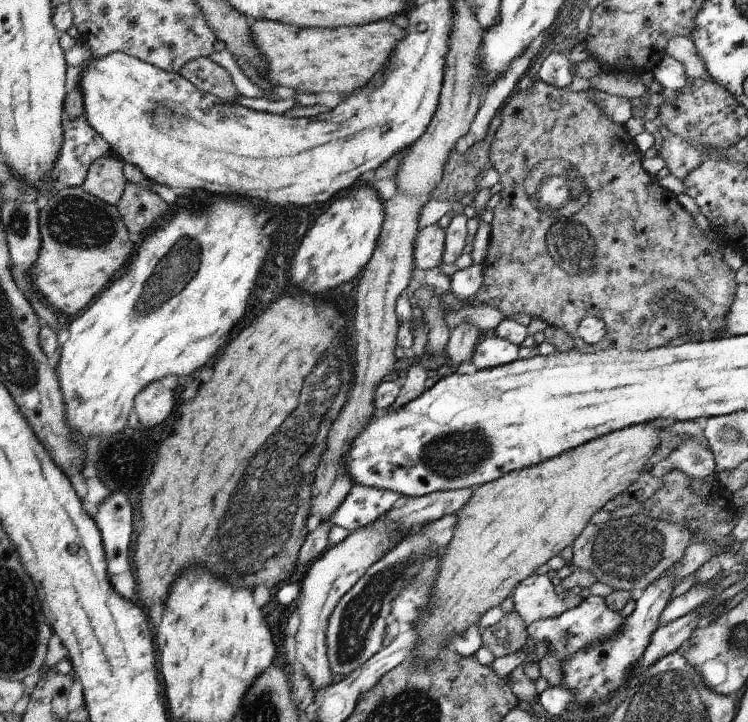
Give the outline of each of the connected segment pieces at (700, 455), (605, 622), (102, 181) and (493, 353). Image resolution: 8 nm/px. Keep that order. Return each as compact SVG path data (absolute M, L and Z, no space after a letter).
M684 437L670 456L654 465L650 473L656 477L664 477L673 471L682 472L692 479L712 476L715 472L713 453L696 438Z
M591 594L579 606L564 612L560 617L532 622L527 626L527 634L532 645L546 642L549 647L546 655L555 657L561 663L567 657L580 653L581 649L588 649L593 641L600 641L601 637L616 637L626 622L627 618L620 611L608 608L605 598Z
M117 156L104 157L91 165L87 180L81 188L106 201L107 204L117 205L126 190L127 180L123 174L123 164Z
M490 333L486 338L480 339L470 360L478 370L495 368L516 361L518 350L519 347L512 342Z

